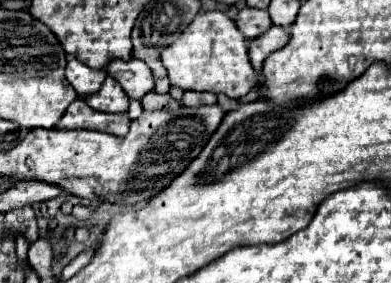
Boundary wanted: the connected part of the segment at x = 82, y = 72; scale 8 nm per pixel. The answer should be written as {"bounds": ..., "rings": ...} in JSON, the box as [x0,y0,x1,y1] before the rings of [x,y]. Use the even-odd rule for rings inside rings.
{"bounds":[67,58,107,98],"rings":[[[71,58],[67,64],[67,80],[69,84],[75,88],[75,92],[85,98],[91,96],[93,92],[97,92],[97,88],[101,88],[103,80],[107,78],[105,70],[93,70],[85,64],[81,64],[77,58]]]}

